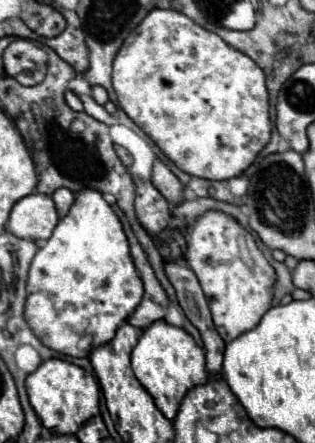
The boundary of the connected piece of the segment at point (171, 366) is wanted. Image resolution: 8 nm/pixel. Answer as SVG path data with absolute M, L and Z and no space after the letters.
M156 321L142 331L142 337L138 339L132 351L132 371L140 385L150 393L162 415L170 421L174 421L176 409L184 399L184 393L188 393L192 385L208 381L204 351L194 343L194 339L184 329L172 327L166 321Z

